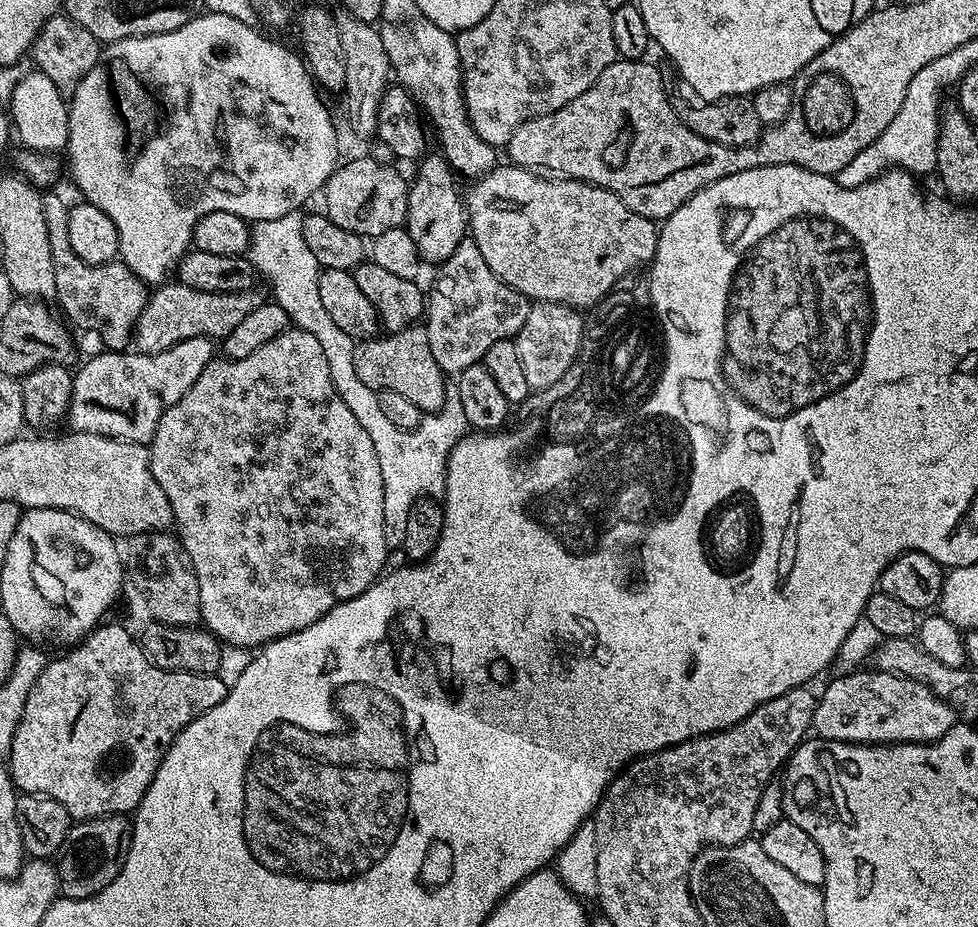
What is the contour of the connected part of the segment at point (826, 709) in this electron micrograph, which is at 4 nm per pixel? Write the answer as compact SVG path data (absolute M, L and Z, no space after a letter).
M855 670L847 675L837 675L836 680L832 680L824 688L824 693L819 693L816 701L816 709L812 715L812 728L815 735L821 740L837 740L838 742L846 742L847 744L929 744L938 738L942 738L942 734L946 734L958 722L958 713L951 703L943 700L941 696L936 696L926 684L911 680L905 676L895 676L893 672L879 672L877 670L869 670L870 672L862 672L864 670Z

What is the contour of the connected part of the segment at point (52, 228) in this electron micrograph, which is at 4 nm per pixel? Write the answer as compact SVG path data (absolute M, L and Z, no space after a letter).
M44 196L42 214L46 217L46 231L50 234L50 254L54 258L55 299L64 307L63 315L73 325L93 332L108 350L124 350L133 343L136 323L148 304L149 285L138 279L122 262L87 264L74 254L70 246L69 201L60 196Z

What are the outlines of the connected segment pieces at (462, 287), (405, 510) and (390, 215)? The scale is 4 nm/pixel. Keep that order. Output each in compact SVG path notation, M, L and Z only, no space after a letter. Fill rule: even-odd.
M471 238L458 242L458 250L450 254L435 269L436 277L432 280L432 289L426 292L426 327L430 338L430 350L434 354L434 362L446 374L459 374L466 366L474 366L483 361L486 350L499 340L511 340L522 330L522 322L526 322L526 314L530 307L527 296L503 284L486 266L486 258L482 258L482 250Z
M293 215L290 222L256 222L251 225L252 240L248 244L247 257L256 267L257 273L268 276L272 282L271 299L282 310L286 310L289 321L295 327L314 334L326 354L326 366L330 366L330 378L338 398L346 402L350 414L358 418L358 426L370 434L374 450L378 454L378 466L382 470L382 490L384 491L384 521L386 522L386 542L389 546L400 546L405 533L406 518L410 517L411 507L424 497L443 497L446 486L448 455L452 447L469 431L458 390L454 386L445 387L443 409L428 414L416 428L399 428L382 415L378 393L354 371L354 350L357 341L346 330L342 330L330 318L326 305L318 291L321 266L313 252L306 246L303 237L304 216Z
M360 156L357 160L341 163L330 174L322 189L322 212L330 222L363 238L373 238L392 230L405 227L408 219L408 186L400 172L395 172L380 160Z

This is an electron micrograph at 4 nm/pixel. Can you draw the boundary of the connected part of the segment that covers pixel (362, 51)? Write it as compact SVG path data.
M344 14L339 17L342 55L346 58L346 82L342 99L348 103L348 124L356 136L376 136L378 126L378 106L384 91L390 86L392 67L382 46L379 27L355 20Z

